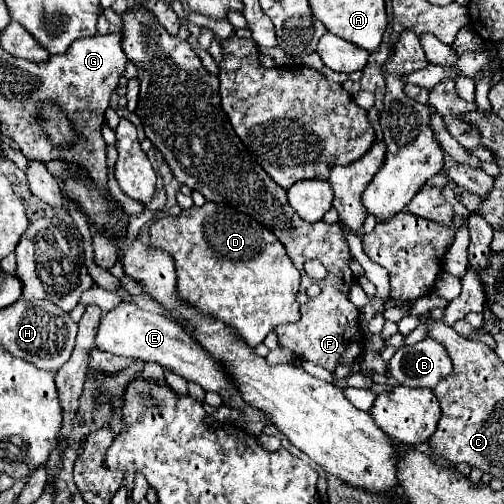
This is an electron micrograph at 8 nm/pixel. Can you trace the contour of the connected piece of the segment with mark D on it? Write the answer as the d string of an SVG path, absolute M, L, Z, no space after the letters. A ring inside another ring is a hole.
M205 201L205 205L193 205L177 217L165 215L157 219L151 225L149 243L173 255L181 299L199 309L201 313L213 315L215 319L221 319L227 325L235 327L237 333L247 341L247 345L257 347L277 325L295 323L299 319L297 291L301 273L289 259L283 243L267 227L249 219L247 215L225 205L217 205L213 201Z

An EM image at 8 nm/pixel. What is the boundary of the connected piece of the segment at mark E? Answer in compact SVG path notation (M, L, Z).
M121 303L117 309L109 311L103 315L97 337L95 337L95 347L113 355L123 355L123 357L133 357L133 359L143 359L143 361L157 361L163 367L173 369L187 381L199 383L205 391L219 391L223 389L221 397L235 397L235 389L223 381L223 373L207 361L207 353L191 341L189 335L181 331L181 327L175 321L169 321L163 315L147 313L141 311L135 303Z

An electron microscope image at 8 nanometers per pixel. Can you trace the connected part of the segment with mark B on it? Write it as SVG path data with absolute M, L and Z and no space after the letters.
M427 337L411 347L401 347L389 361L391 375L407 387L435 387L453 369L453 361L443 345Z

